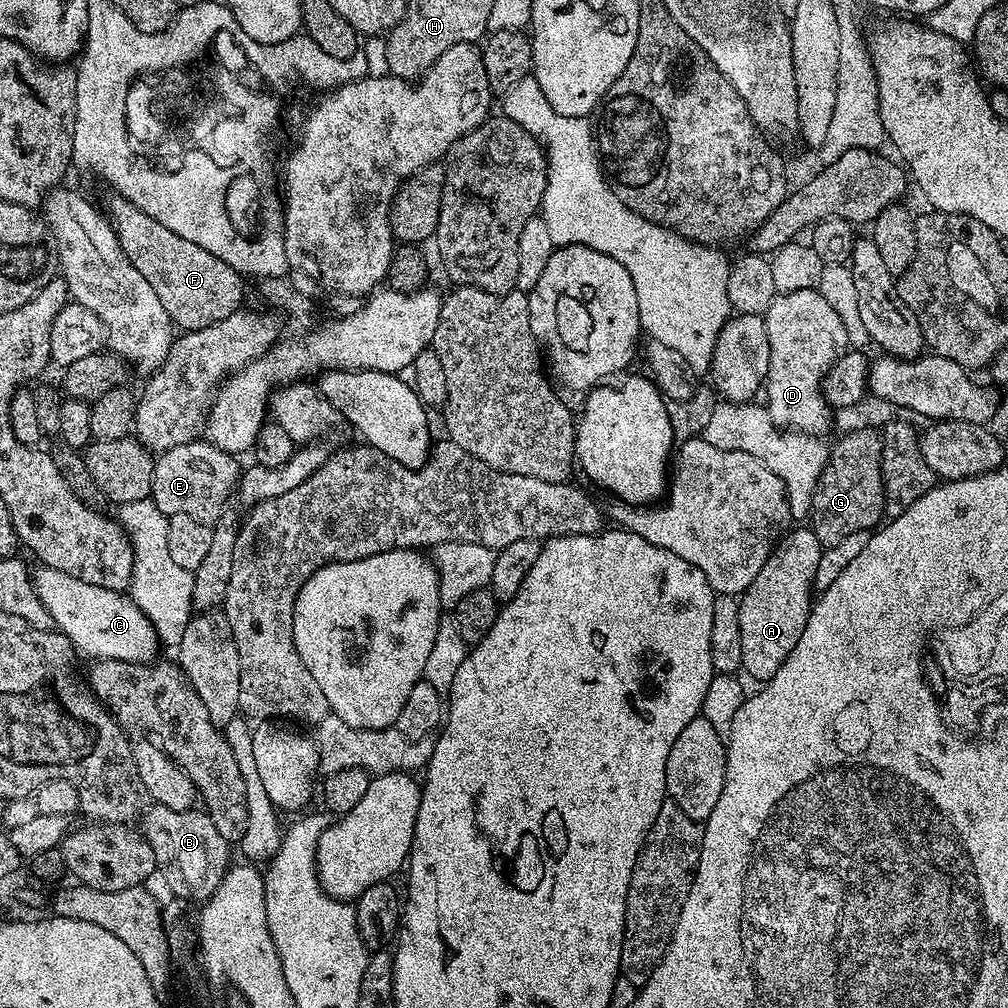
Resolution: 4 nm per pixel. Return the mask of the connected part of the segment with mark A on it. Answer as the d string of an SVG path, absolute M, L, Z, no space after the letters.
M793 527L781 536L770 558L766 558L766 566L758 570L758 578L754 578L739 597L738 626L742 626L743 671L749 672L759 682L774 678L774 674L782 670L782 662L790 658L790 650L798 646L798 638L812 612L813 584L821 551L822 546L811 527Z

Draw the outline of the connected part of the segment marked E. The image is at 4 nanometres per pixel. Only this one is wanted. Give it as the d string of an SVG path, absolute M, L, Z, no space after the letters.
M197 438L182 446L159 453L155 457L154 478L152 479L151 499L168 517L174 514L190 514L198 518L215 522L222 510L229 507L228 495L233 495L242 471L233 453L214 446L206 438Z

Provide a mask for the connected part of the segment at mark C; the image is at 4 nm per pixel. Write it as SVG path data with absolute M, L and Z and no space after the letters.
M41 567L33 577L33 588L44 608L47 610L49 619L55 627L70 638L72 645L81 655L88 655L92 660L116 660L138 661L149 663L157 657L160 643L156 631L149 619L142 614L142 610L125 593L106 590L105 587L95 586L93 583L82 582L81 579L72 575L62 574L53 568Z

